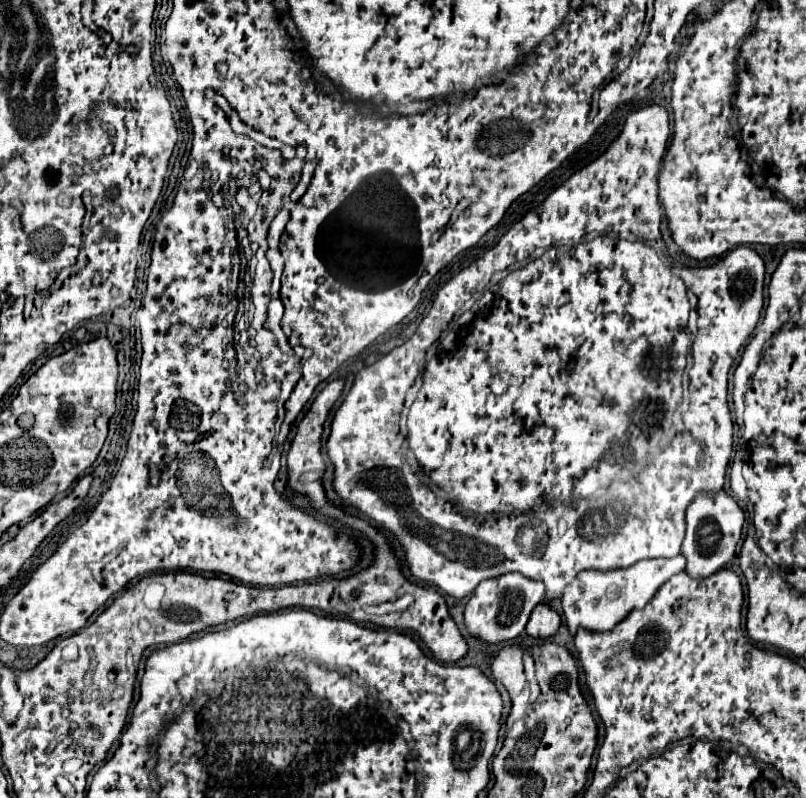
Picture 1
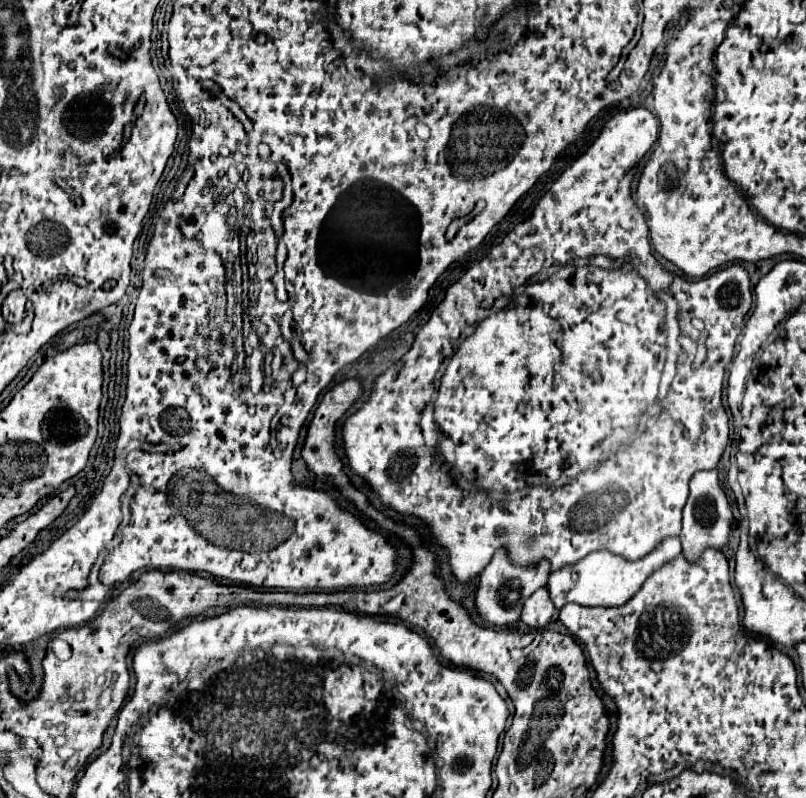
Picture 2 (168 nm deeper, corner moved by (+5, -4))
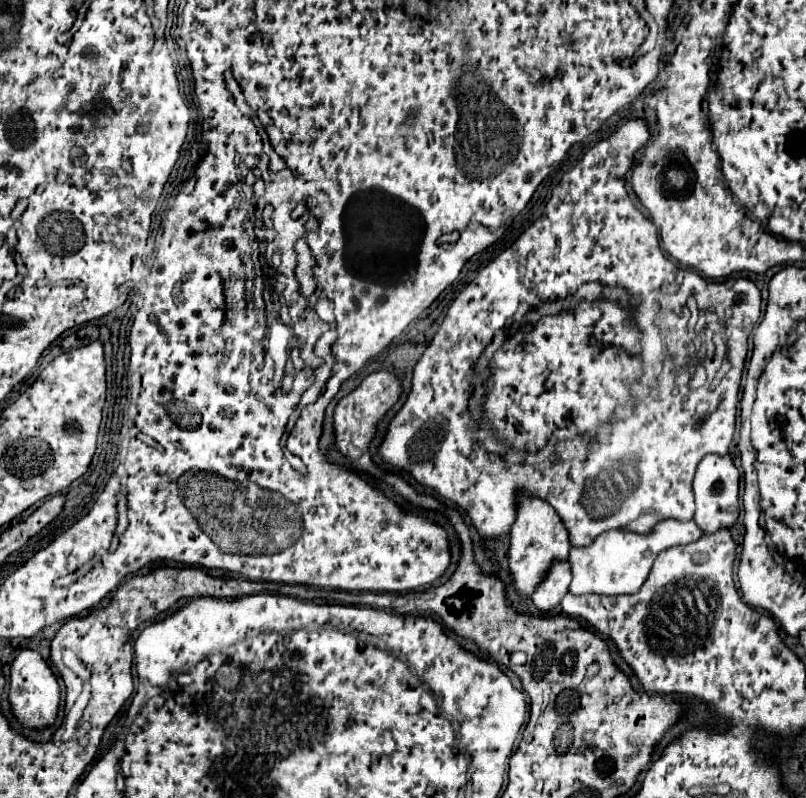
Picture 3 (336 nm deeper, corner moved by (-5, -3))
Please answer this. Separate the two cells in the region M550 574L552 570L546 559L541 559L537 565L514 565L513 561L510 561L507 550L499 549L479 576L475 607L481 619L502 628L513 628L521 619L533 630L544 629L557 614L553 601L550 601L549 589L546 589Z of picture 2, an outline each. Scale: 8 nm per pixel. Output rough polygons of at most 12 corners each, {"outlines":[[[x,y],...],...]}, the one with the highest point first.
{"outlines":[[[499,549],[481,572],[482,620],[513,628],[525,600],[546,586],[546,559],[519,566]],[[546,586],[536,590],[520,619],[531,629],[544,629],[557,609]]]}

